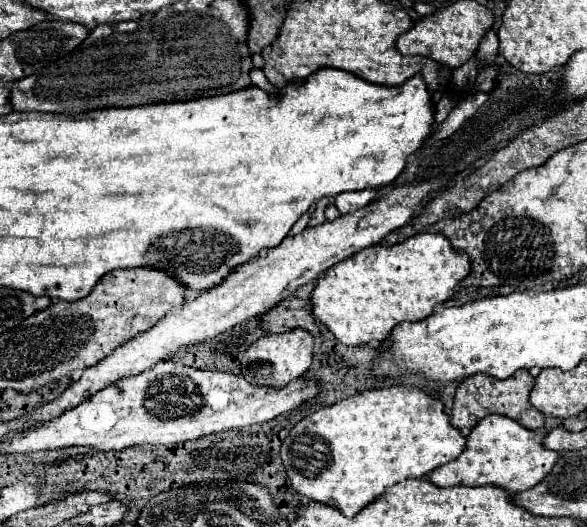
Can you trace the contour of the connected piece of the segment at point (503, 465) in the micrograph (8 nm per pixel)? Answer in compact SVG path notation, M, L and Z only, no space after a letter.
M489 414L471 430L459 458L429 472L427 480L435 486L499 486L509 494L529 490L551 472L559 458L557 452L541 446L545 434L543 428L531 432L507 416Z

